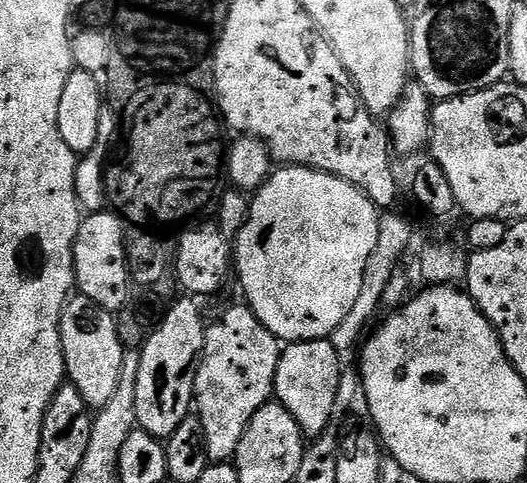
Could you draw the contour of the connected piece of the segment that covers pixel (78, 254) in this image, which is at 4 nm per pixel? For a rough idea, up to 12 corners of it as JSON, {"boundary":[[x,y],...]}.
{"boundary":[[92,211],[75,239],[78,291],[115,314],[129,299],[125,224]]}

